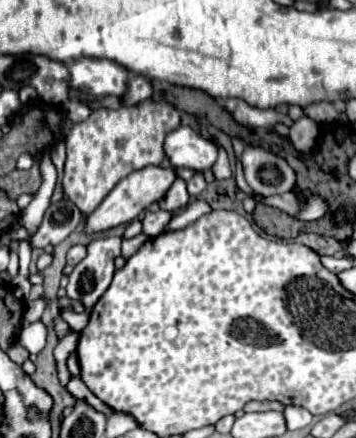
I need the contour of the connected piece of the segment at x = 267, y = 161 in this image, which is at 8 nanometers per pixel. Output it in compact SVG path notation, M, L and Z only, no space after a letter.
M246 146L240 162L246 182L260 196L284 194L296 186L296 172L286 164L286 160L266 152L264 148Z

